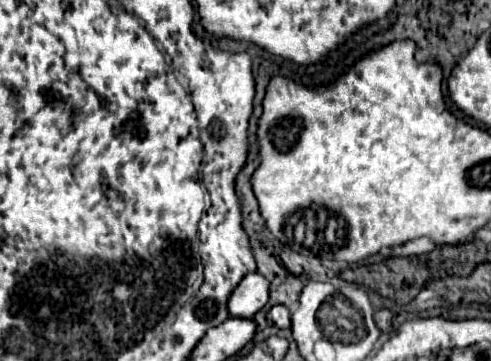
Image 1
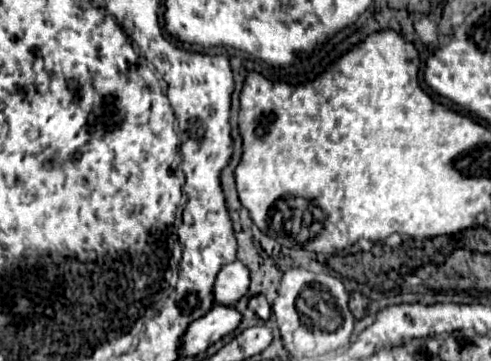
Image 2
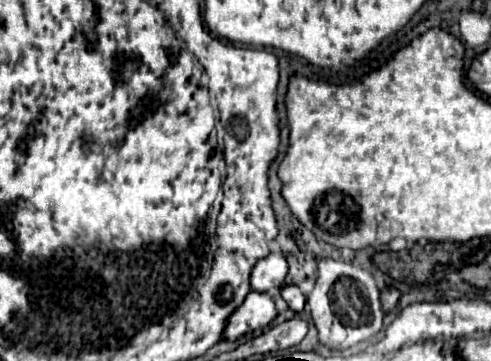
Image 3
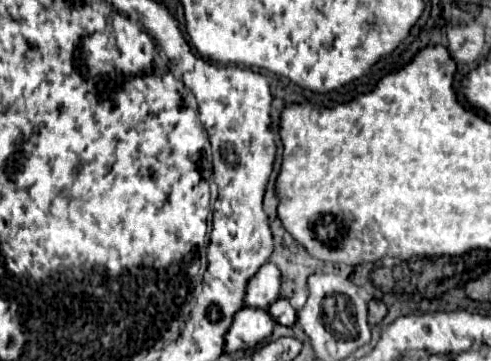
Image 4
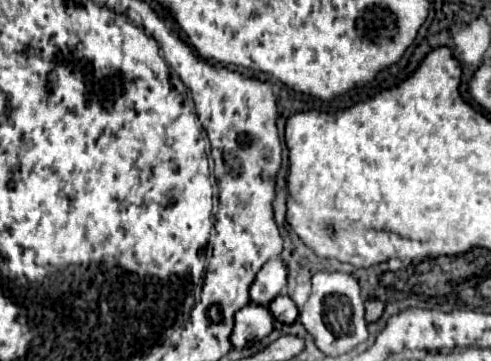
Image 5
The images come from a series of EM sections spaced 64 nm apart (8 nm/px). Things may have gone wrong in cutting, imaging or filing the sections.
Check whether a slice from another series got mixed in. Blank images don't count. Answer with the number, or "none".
none

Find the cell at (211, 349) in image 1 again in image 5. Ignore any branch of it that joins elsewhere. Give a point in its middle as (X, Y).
(253, 323)

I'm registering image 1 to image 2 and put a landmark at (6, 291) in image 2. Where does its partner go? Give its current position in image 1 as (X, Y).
(29, 295)

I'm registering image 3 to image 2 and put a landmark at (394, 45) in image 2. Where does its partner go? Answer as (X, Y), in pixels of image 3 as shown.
(437, 42)

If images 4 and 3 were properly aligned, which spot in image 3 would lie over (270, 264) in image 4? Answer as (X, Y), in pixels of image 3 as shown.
(281, 247)

